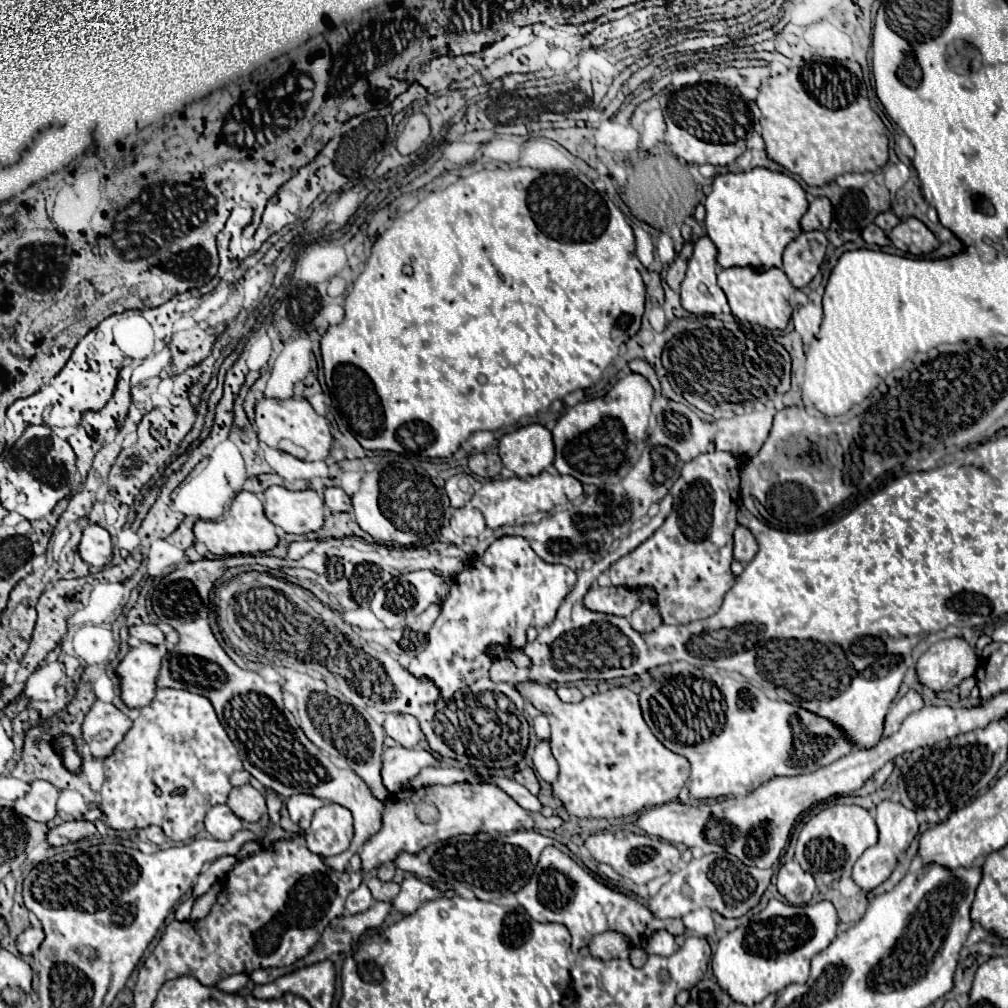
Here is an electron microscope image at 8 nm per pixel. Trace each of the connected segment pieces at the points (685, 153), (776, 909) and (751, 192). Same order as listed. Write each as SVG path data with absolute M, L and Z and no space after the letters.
M697 80L685 84L667 94L665 106L665 144L667 148L685 162L691 164L713 164L725 166L745 152L747 132L753 128L751 110L741 92L733 92L717 80Z
M771 900L765 910L751 918L749 926L739 926L717 944L711 966L717 984L725 988L733 1002L753 1006L767 994L781 992L789 984L805 984L809 962L825 950L837 932L837 912L831 902L809 906L789 906Z
M753 168L749 172L727 172L715 176L711 184L711 192L705 198L707 218L705 218L705 230L711 242L717 246L717 262L723 268L731 266L757 266L761 270L767 270L771 266L781 268L781 256L785 246L801 234L799 220L807 212L807 198L805 190L799 182L795 182L791 176L783 172L773 172L767 168Z

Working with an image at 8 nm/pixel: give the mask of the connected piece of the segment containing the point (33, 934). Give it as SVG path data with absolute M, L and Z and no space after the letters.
M29 928L29 930L25 930L23 934L17 936L17 950L19 950L21 954L33 954L35 948L37 948L35 944L37 944L39 940L43 940L43 930Z

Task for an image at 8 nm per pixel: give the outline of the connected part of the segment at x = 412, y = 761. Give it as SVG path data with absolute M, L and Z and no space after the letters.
M395 746L395 748L387 748L383 752L383 768L381 768L381 776L383 776L383 784L385 788L393 794L405 788L407 782L411 782L421 768L425 766L433 766L435 758L433 754L429 754L423 748L403 748L403 746Z

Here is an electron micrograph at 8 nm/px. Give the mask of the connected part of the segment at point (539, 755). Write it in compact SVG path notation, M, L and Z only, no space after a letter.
M549 738L541 740L535 748L535 754L533 754L533 764L535 764L535 770L537 774L545 780L545 782L553 782L559 774L559 768L557 768L557 760L553 760L553 752L551 752L551 744L549 744Z

